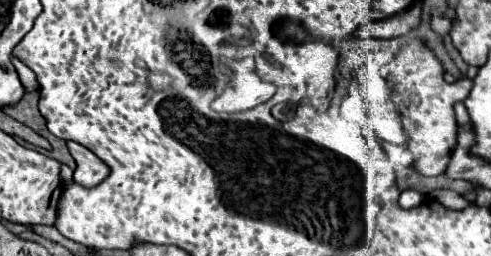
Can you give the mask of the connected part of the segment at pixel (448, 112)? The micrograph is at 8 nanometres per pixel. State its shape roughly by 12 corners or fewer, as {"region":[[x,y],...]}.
{"region":[[418,39],[380,69],[410,137],[414,169],[444,173],[458,143],[454,103],[446,83]]}

